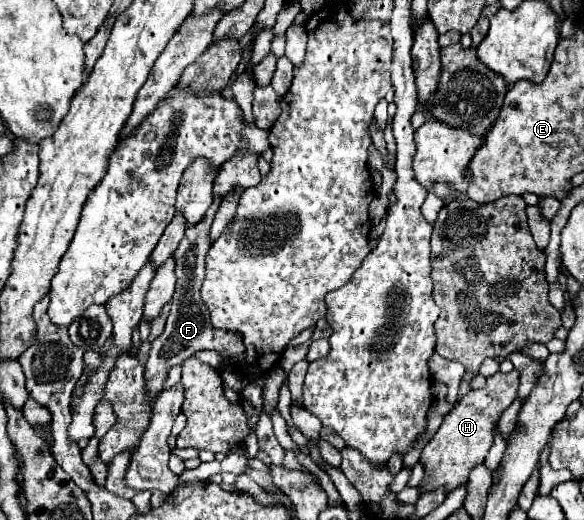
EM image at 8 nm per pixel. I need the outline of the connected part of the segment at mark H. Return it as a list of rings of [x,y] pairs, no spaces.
[[[514,369],[512,373],[496,373],[486,379],[486,387],[478,391],[468,391],[456,407],[444,417],[440,429],[436,435],[426,443],[430,449],[422,449],[420,463],[424,467],[424,479],[418,485],[420,495],[430,493],[434,489],[446,489],[450,493],[452,489],[464,485],[468,481],[468,473],[480,465],[492,447],[492,431],[494,423],[500,419],[502,411],[516,399],[518,395],[518,381],[520,381],[520,371]]]

